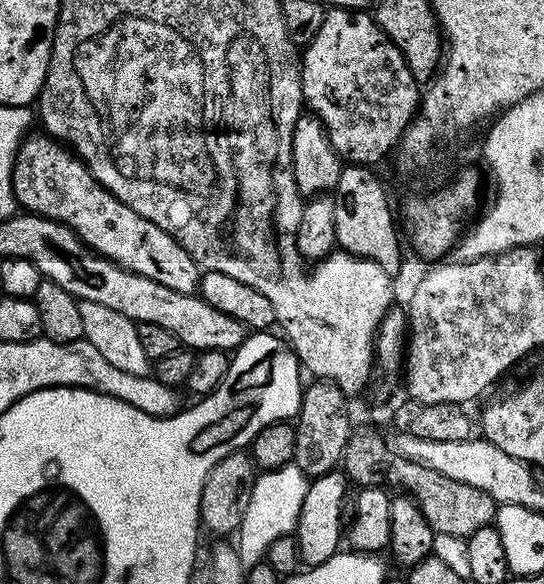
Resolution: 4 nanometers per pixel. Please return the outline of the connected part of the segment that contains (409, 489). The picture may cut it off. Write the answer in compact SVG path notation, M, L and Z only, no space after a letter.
M394 455L393 477L389 484L393 490L404 490L423 510L427 522L434 533L455 534L467 538L475 534L475 530L488 528L494 523L498 505L483 490L475 490L475 486L467 486L467 482L455 482L455 478L447 478L439 474L439 470L431 470L425 464L409 460L405 456Z

